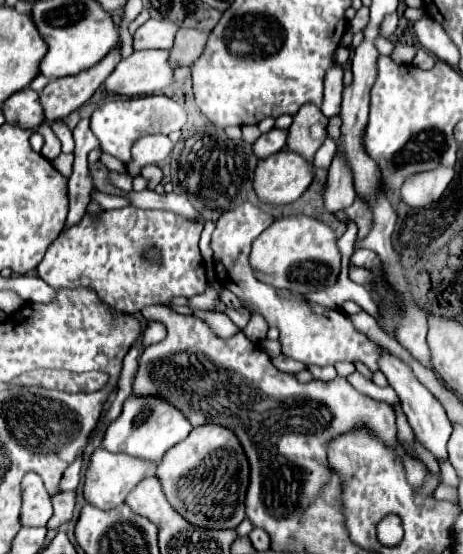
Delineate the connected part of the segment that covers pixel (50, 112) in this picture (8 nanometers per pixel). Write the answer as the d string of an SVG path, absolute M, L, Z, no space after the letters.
M122 41L102 61L98 61L98 65L90 67L88 71L80 71L78 75L50 81L40 91L40 103L44 109L45 120L64 119L80 105L84 105L94 95L94 91L104 83L104 79L114 71L114 67L120 63L122 59L120 47Z

